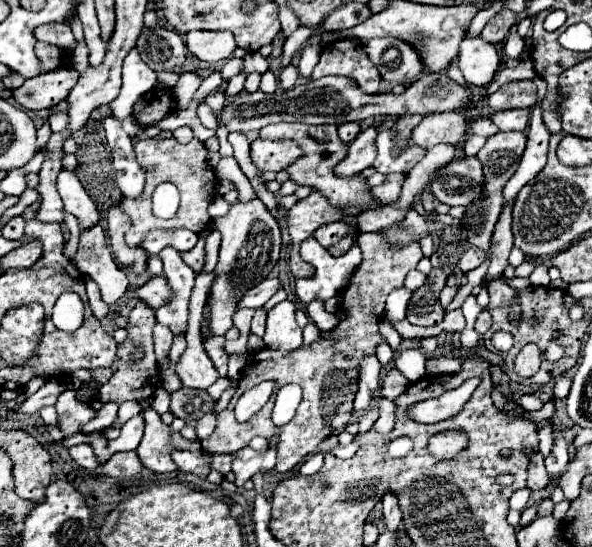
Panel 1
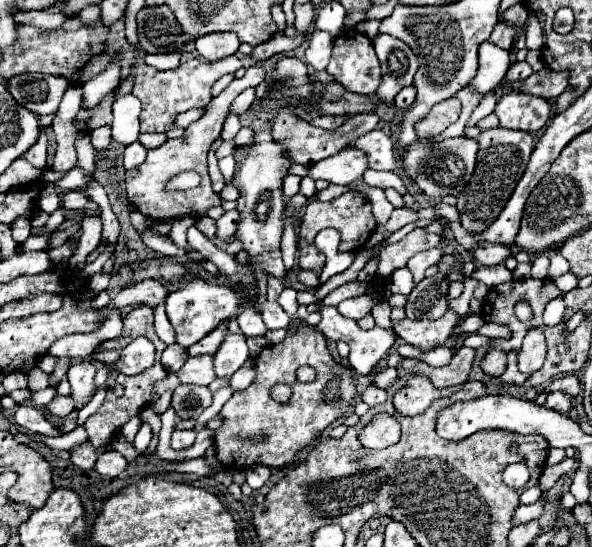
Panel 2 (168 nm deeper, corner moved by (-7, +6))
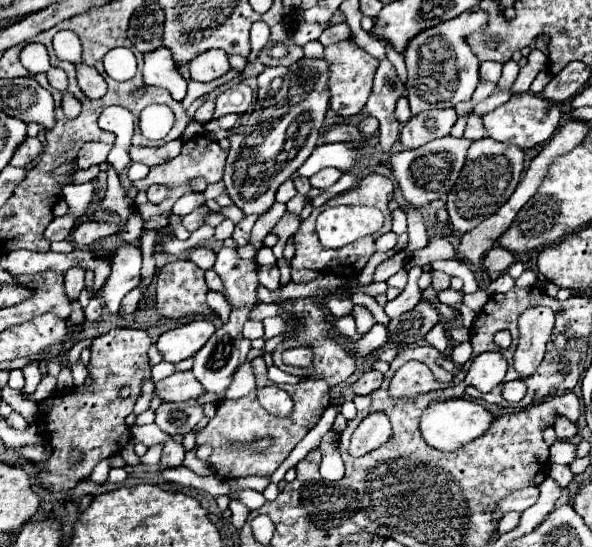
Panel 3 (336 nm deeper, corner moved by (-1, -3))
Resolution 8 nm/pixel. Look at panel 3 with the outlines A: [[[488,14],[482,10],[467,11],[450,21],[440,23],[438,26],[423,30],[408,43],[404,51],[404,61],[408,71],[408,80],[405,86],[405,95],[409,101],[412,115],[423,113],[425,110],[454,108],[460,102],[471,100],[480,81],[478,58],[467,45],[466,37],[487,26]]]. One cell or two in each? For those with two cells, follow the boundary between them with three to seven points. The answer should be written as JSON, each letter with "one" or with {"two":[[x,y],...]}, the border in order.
{"A":"one"}

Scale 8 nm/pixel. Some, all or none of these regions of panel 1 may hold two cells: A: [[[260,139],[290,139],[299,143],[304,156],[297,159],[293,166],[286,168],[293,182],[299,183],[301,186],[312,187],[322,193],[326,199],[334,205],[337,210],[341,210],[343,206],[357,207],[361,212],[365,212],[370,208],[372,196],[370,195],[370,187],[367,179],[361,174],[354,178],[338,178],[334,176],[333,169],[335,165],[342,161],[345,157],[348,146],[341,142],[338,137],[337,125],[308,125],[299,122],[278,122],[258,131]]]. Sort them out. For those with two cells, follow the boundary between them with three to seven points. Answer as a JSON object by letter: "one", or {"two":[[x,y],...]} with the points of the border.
{"A":"one"}

